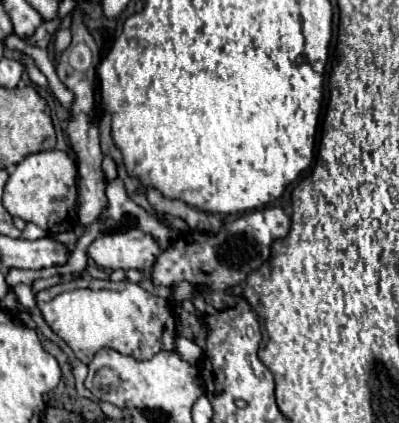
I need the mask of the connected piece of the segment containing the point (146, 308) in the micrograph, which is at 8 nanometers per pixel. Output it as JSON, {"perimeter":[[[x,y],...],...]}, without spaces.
{"perimeter":[[[92,277],[64,281],[56,287],[38,291],[36,307],[48,327],[70,345],[82,363],[90,363],[100,349],[114,349],[136,361],[152,359],[164,349],[174,349],[176,319],[170,301],[148,293],[138,283],[98,281]]]}

